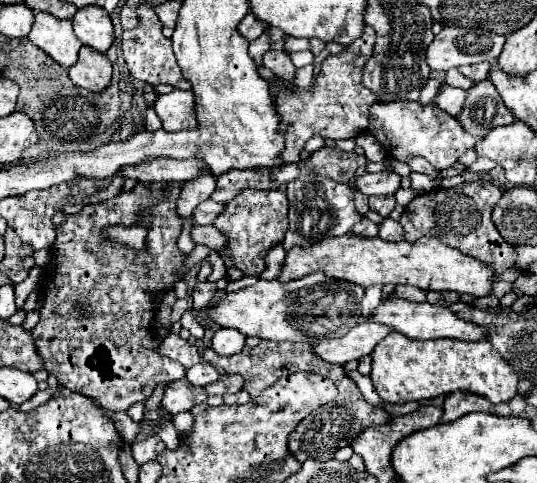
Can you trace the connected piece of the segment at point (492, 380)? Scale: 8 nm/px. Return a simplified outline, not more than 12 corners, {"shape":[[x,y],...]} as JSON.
{"shape":[[383,338],[371,380],[383,402],[463,390],[493,404],[519,376],[487,340]]}

